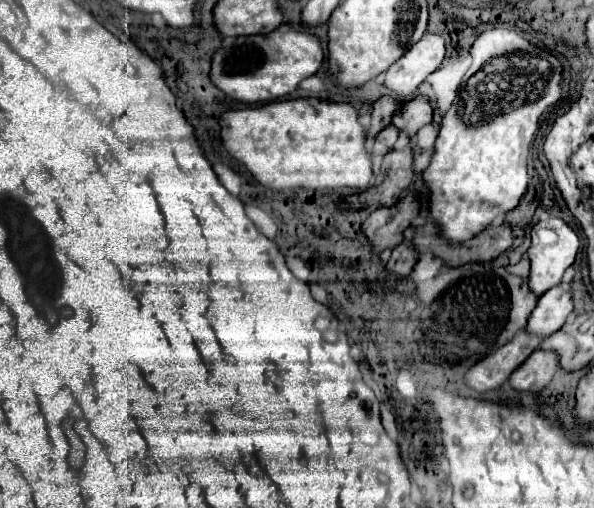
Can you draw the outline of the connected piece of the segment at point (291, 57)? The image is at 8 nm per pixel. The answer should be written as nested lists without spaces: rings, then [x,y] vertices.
[[[270,32],[258,36],[238,36],[222,38],[222,46],[212,54],[210,80],[226,96],[256,104],[282,98],[296,90],[296,86],[318,72],[322,66],[324,52],[320,40],[306,32]]]

